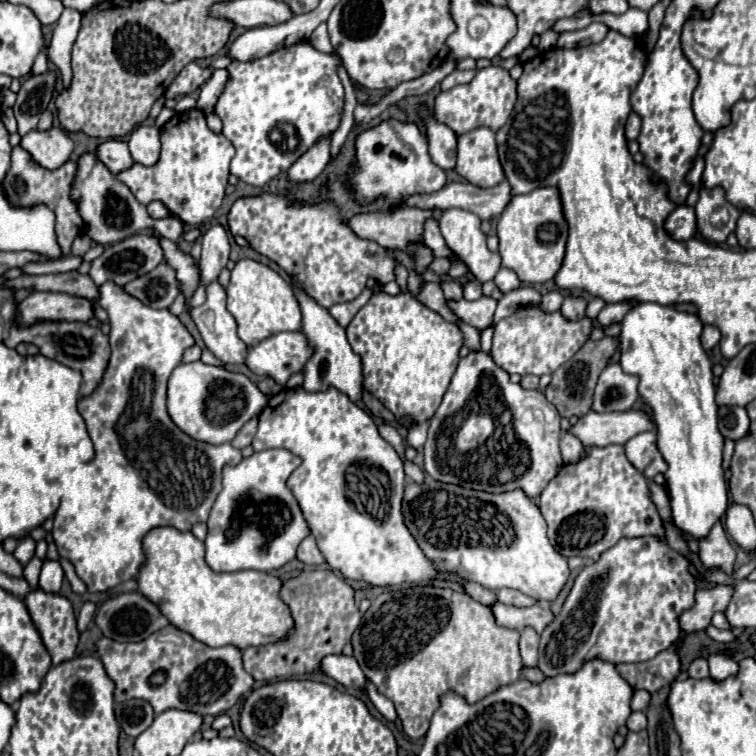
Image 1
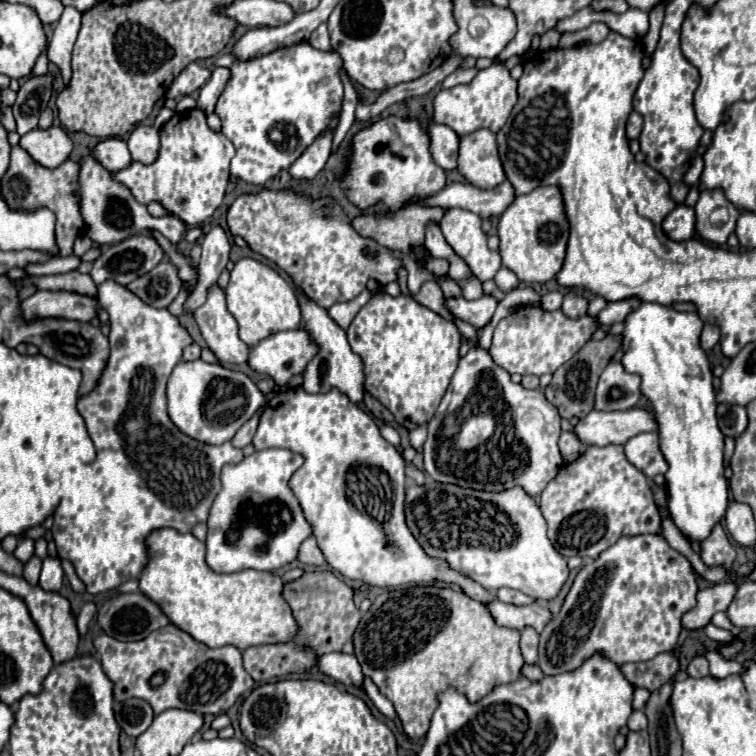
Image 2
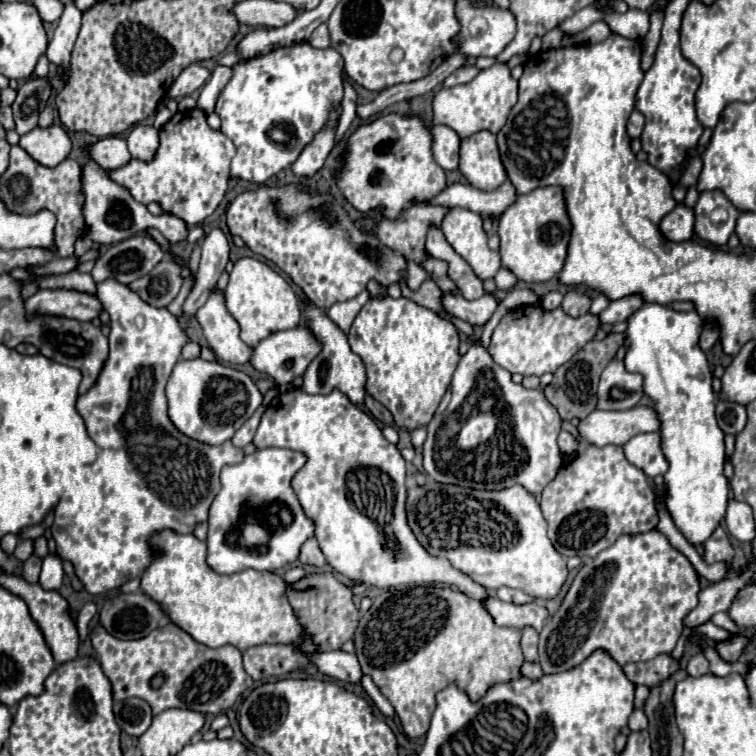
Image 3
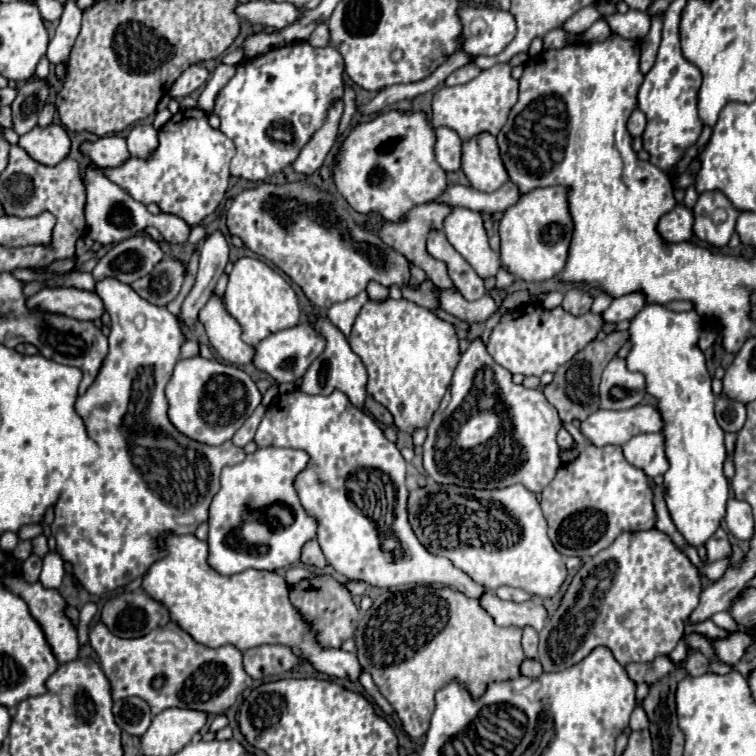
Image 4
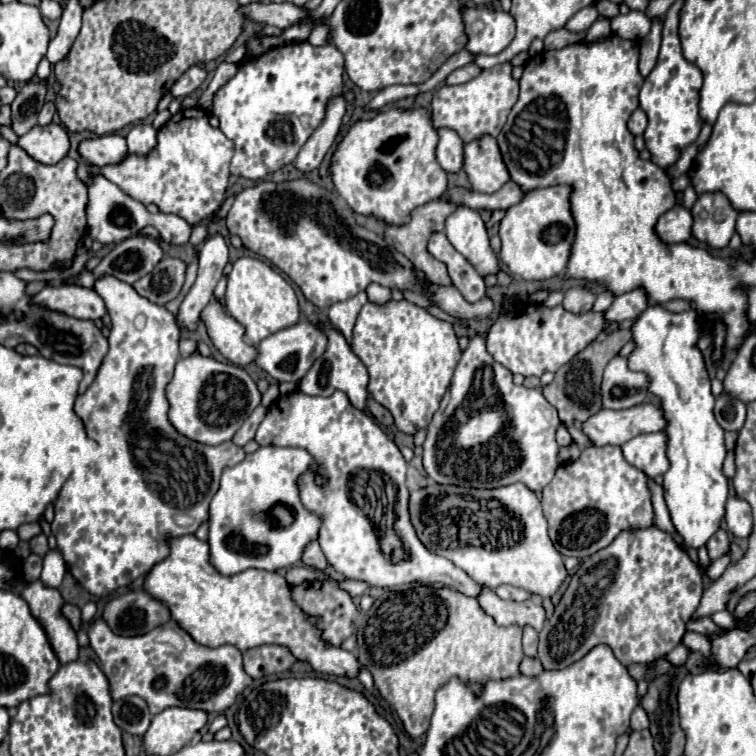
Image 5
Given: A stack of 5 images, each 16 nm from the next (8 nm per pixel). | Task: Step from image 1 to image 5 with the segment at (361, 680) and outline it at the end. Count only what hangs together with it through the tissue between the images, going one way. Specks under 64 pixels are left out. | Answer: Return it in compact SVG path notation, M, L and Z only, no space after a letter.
M194 534L168 538L170 554L150 568L144 578L144 590L156 600L164 600L178 622L198 644L218 648L224 644L236 646L240 652L262 644L288 646L298 660L306 660L314 670L332 676L356 678L360 672L358 658L342 648L326 646L320 640L314 620L294 606L290 586L284 576L266 570L244 570L234 576L222 576L208 562L208 544Z

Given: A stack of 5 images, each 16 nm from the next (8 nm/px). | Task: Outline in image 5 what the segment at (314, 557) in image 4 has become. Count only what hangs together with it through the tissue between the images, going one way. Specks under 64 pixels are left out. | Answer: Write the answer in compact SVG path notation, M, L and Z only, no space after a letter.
M312 540L312 542L306 544L306 548L304 548L304 556L302 556L302 562L308 564L308 566L314 566L314 568L318 568L318 570L324 570L324 568L328 566L326 556L324 556L324 552L320 550L320 546L318 546L316 540Z

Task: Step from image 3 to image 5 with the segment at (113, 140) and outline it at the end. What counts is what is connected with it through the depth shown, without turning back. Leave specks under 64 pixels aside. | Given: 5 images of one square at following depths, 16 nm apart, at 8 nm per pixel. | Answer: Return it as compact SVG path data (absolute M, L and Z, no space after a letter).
M106 134L98 136L94 140L84 140L78 146L78 152L96 166L112 166L120 164L128 158L128 148L126 140L120 134Z

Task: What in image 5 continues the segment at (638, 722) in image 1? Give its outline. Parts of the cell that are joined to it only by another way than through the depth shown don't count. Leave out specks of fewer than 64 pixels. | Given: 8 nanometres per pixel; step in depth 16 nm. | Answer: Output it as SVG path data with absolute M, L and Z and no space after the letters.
M638 706L634 712L632 712L632 718L630 718L630 728L632 730L644 730L644 728L648 728L648 716L646 716L646 712L644 712L644 708L642 706Z

